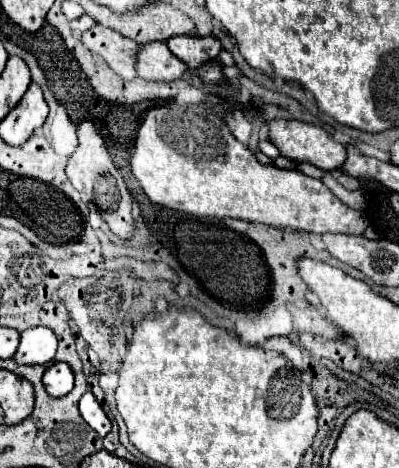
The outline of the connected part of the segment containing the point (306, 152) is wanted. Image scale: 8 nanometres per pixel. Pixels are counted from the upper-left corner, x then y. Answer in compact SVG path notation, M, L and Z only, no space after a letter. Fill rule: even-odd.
M274 118L268 122L270 126L270 134L268 138L272 138L272 142L278 146L280 154L290 158L290 160L298 160L298 162L310 162L322 170L336 170L338 166L344 164L346 160L346 150L340 142L336 142L324 128L314 126L314 124L306 124L300 120L284 120L284 118Z

